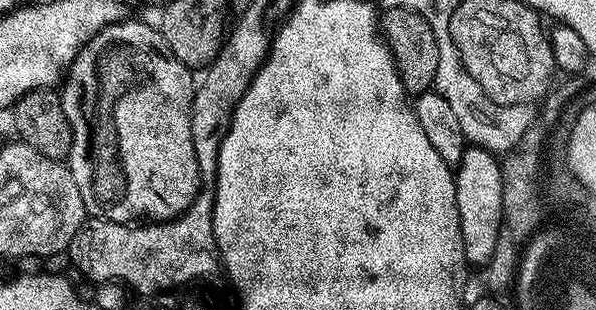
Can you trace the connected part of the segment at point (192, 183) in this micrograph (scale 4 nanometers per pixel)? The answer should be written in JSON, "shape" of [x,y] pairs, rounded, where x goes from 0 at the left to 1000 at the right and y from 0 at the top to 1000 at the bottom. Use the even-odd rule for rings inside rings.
{"shape":[[[221,55],[200,74],[190,74],[185,87],[174,87],[159,119],[143,135],[141,152],[131,165],[121,203],[112,219],[112,239],[101,284],[106,365],[112,365],[112,390],[119,403],[119,481],[112,535],[126,597],[133,597],[133,635],[139,635],[139,661],[151,697],[185,706],[188,719],[215,723],[218,713],[237,713],[245,694],[250,713],[275,713],[295,703],[324,655],[334,600],[331,523],[327,519],[327,468],[320,468],[320,339],[324,335],[324,297],[327,290],[327,242],[309,203],[300,200],[287,171],[280,132],[270,116],[268,97],[250,74],[228,74]],[[159,390],[169,390],[169,468],[149,468],[146,461],[146,410],[153,410]]]}

